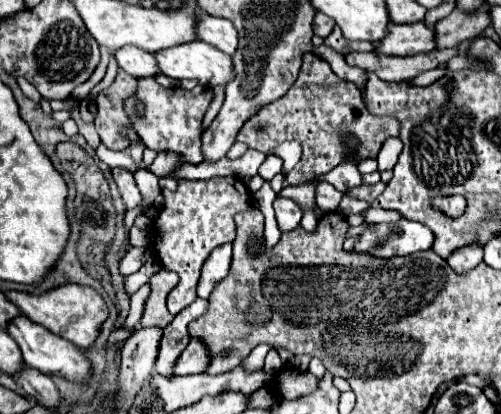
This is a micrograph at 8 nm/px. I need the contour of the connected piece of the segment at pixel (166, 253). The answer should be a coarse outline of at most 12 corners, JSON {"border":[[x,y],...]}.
{"border":[[234,178],[162,190],[154,250],[180,282],[168,310],[196,300],[210,252],[234,242],[252,206]]}

